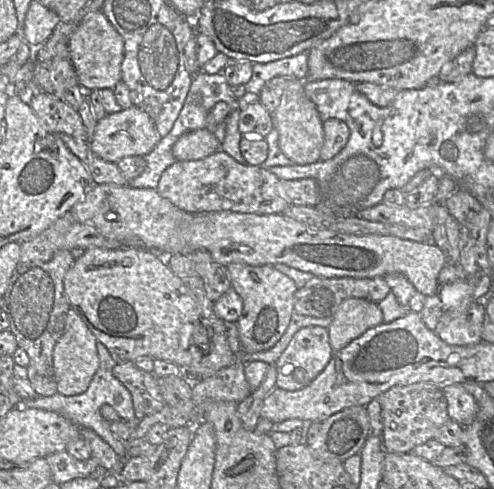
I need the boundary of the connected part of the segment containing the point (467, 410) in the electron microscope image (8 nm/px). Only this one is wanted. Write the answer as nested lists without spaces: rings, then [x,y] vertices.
[[[462,384],[446,385],[442,389],[447,402],[447,413],[451,420],[465,427],[473,422],[478,404]]]

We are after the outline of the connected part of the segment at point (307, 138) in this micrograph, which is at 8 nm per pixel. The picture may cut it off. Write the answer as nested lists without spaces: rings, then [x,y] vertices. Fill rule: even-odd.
[[[287,78],[279,106],[271,113],[272,125],[278,136],[280,150],[298,165],[319,161],[324,144],[323,122],[316,105],[305,94],[303,82],[304,80]]]

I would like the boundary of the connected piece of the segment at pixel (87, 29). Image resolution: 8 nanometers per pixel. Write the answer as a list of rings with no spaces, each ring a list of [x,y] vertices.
[[[101,10],[84,15],[69,38],[69,57],[84,91],[114,89],[121,82],[124,41]]]

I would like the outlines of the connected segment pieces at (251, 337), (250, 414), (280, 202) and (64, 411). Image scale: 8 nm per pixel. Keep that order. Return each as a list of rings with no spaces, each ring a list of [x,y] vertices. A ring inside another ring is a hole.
[[[232,263],[226,266],[232,288],[243,302],[242,314],[235,322],[242,351],[247,353],[266,351],[273,347],[285,332],[293,314],[294,295],[298,287],[288,276],[275,270],[272,265],[250,266]]]
[[[269,365],[261,384],[237,404],[237,414],[246,430],[253,430],[260,418],[265,397],[276,387],[276,367]]]
[[[220,149],[197,161],[176,161],[160,177],[156,188],[158,194],[175,207],[189,213],[232,211],[257,215],[282,214],[290,205],[279,189],[279,179],[262,166],[241,164]]]
[[[97,342],[97,353],[99,357],[99,367],[93,376],[87,390],[79,395],[75,396],[62,396],[56,393],[49,397],[36,396],[33,399],[21,401],[19,406],[23,408],[34,408],[45,411],[56,412],[71,422],[75,423],[80,428],[92,429],[104,442],[106,442],[118,456],[121,458],[126,457],[126,443],[117,438],[110,429],[110,422],[104,419],[100,413],[100,408],[103,405],[111,406],[118,416],[127,423],[136,424],[136,420],[133,401],[130,392],[126,387],[114,377],[113,368],[115,361],[112,359],[108,350],[100,343]],[[116,397],[121,397],[121,402],[116,402]]]

